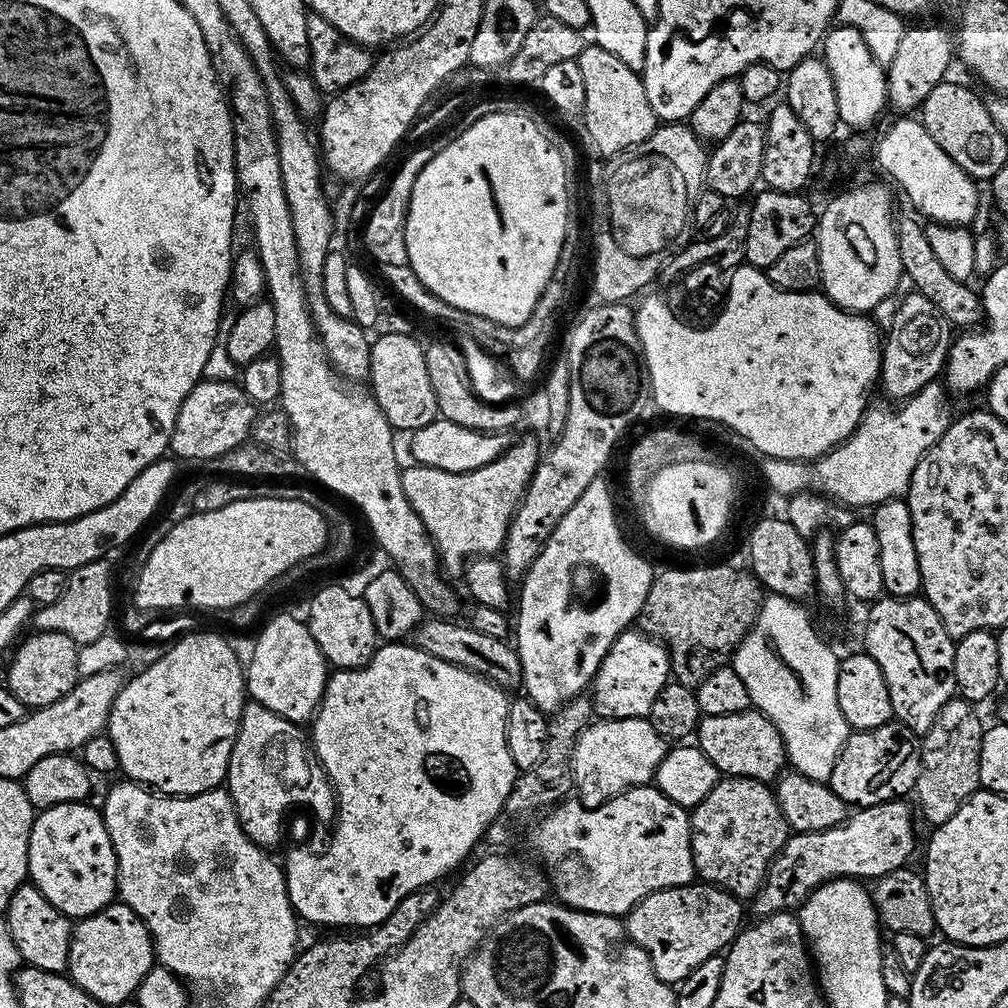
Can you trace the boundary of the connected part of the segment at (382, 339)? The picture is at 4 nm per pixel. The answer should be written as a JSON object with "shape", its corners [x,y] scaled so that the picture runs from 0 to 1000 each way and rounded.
{"shape":[[[385,329],[370,336],[367,344],[367,389],[390,426],[402,425],[408,431],[434,416],[431,383],[423,371],[422,342],[401,329]]]}

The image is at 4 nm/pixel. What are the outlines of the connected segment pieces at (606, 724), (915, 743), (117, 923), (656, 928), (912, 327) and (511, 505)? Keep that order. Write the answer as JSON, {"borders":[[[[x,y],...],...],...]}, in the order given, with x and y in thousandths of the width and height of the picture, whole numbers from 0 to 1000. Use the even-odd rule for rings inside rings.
{"borders":[[[[643,712],[592,713],[572,732],[567,752],[570,789],[582,802],[592,802],[624,782],[643,780],[651,773],[657,752],[663,747],[660,731]]],[[[882,716],[867,724],[846,725],[819,777],[835,796],[850,803],[900,791],[908,783],[913,767],[913,735],[910,727],[892,716]]],[[[112,895],[72,920],[66,967],[104,998],[116,998],[134,989],[136,980],[153,957],[153,938],[137,907],[122,895]]],[[[688,875],[653,883],[637,891],[637,895],[623,906],[623,929],[641,942],[652,970],[670,978],[685,966],[685,962],[696,958],[700,950],[715,947],[729,933],[739,916],[740,901],[734,897],[737,897],[735,890],[724,887],[719,881],[711,881],[709,877]]],[[[908,288],[893,298],[893,303],[885,310],[885,318],[875,337],[873,350],[872,388],[877,388],[888,399],[896,399],[911,391],[921,381],[930,380],[940,358],[940,348],[946,336],[943,319],[919,296],[919,292]]],[[[522,433],[508,438],[484,461],[462,469],[443,469],[414,459],[398,467],[403,494],[429,532],[436,559],[445,572],[455,572],[465,556],[474,552],[492,552],[499,545],[508,512],[520,494],[537,451],[538,444],[533,437]]]]}

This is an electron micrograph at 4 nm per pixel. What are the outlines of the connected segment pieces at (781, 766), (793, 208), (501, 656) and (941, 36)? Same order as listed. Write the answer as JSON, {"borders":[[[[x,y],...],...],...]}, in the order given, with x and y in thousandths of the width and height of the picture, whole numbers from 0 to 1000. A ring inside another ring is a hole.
{"borders":[[[[753,704],[699,710],[689,722],[689,737],[718,770],[766,776],[779,765],[780,747],[776,728],[772,728],[768,716],[764,716],[764,712]]],[[[765,188],[751,189],[745,195],[746,202],[744,201],[742,206],[744,224],[740,228],[740,252],[738,253],[739,259],[745,265],[761,268],[776,252],[780,251],[780,248],[792,244],[809,231],[812,210],[811,207],[806,207],[806,202],[800,195],[801,193],[793,190]]],[[[422,613],[418,615],[417,620],[407,632],[408,638],[423,649],[431,649],[431,653],[438,653],[438,657],[446,657],[450,661],[469,667],[472,671],[477,671],[480,675],[485,675],[494,683],[507,685],[507,683],[517,682],[516,654],[511,642],[504,635],[486,633],[486,629],[474,629],[474,625],[466,621],[460,620],[459,623],[458,620],[447,619],[444,615],[447,614]]],[[[917,24],[914,28],[898,27],[895,42],[887,58],[879,64],[881,76],[881,103],[889,106],[893,113],[912,108],[919,93],[927,89],[941,74],[940,66],[946,63],[946,36],[943,31],[929,24]]]]}

